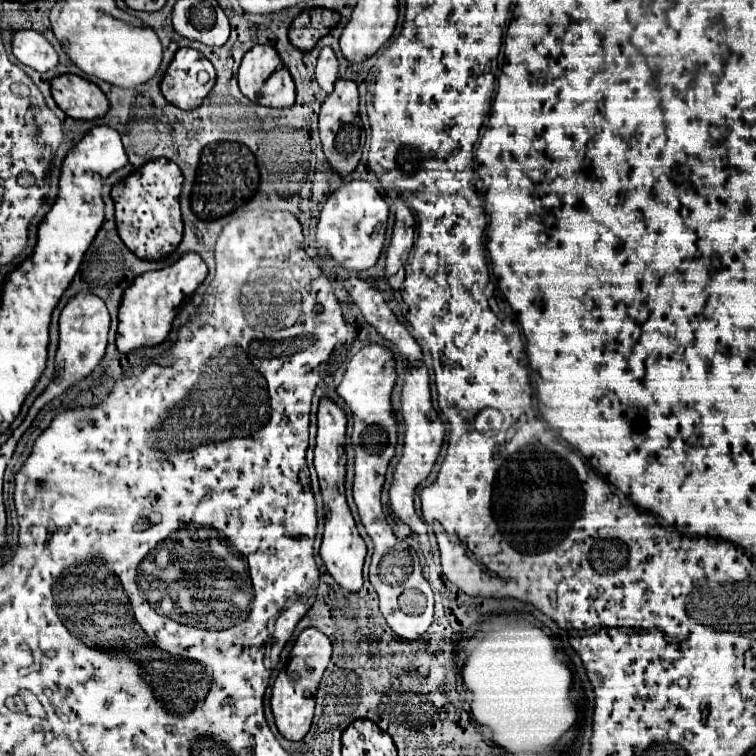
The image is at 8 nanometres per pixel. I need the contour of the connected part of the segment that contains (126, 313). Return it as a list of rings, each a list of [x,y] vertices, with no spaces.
[[[197,253],[183,255],[177,263],[163,267],[159,271],[149,271],[131,283],[125,291],[125,297],[119,307],[119,331],[117,331],[117,349],[127,355],[137,349],[161,345],[173,327],[177,313],[189,301],[195,289],[205,281],[207,265]]]

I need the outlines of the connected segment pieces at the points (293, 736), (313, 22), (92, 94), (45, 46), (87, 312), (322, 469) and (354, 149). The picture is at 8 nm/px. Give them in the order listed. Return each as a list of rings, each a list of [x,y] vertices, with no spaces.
[[[315,627],[303,629],[291,649],[289,665],[277,675],[271,693],[271,709],[275,715],[275,725],[285,739],[301,741],[307,735],[315,709],[315,693],[319,687],[319,679],[329,663],[329,657],[331,657],[329,637]]]
[[[329,9],[303,11],[289,29],[289,41],[299,51],[311,51],[321,37],[325,37],[339,23],[339,13]]]
[[[61,75],[51,83],[51,95],[61,111],[73,119],[99,119],[109,113],[109,99],[91,81],[79,75]]]
[[[17,31],[13,37],[13,55],[27,67],[33,67],[35,71],[51,71],[57,67],[59,57],[53,45],[37,31]]]
[[[77,293],[73,299],[69,299],[69,303],[65,305],[65,309],[61,311],[61,317],[59,317],[61,339],[59,339],[59,349],[57,349],[57,357],[55,357],[57,373],[55,373],[51,385],[37,399],[35,407],[43,407],[45,403],[53,401],[55,397],[65,393],[75,383],[89,377],[93,373],[93,369],[99,367],[99,363],[105,355],[105,349],[107,349],[107,333],[109,333],[109,311],[97,295]]]
[[[321,399],[317,413],[317,443],[315,443],[315,471],[319,475],[319,485],[323,493],[323,509],[325,509],[325,533],[321,543],[321,559],[329,571],[329,575],[347,591],[357,593],[363,587],[361,569],[367,553],[365,541],[361,539],[351,511],[345,501],[345,427],[347,417],[343,409],[339,409],[333,401]]]
[[[339,79],[335,83],[333,93],[327,95],[327,99],[323,101],[321,113],[319,113],[319,133],[321,133],[323,153],[325,153],[331,169],[339,177],[351,175],[361,159],[363,143],[365,143],[363,123],[359,119],[359,95],[357,95],[357,85],[353,81]]]

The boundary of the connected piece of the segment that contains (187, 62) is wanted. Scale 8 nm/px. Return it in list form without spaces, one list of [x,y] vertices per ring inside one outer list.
[[[179,49],[161,81],[161,93],[179,109],[197,109],[215,85],[213,65],[197,49]]]

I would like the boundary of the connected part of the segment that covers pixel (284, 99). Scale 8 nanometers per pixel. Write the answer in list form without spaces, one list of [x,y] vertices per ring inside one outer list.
[[[255,45],[251,51],[245,53],[239,67],[239,89],[253,103],[265,105],[271,109],[289,109],[295,103],[293,79],[271,45]]]

